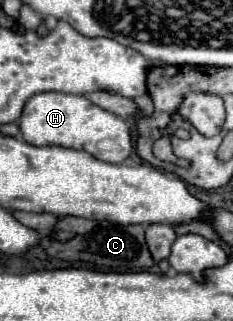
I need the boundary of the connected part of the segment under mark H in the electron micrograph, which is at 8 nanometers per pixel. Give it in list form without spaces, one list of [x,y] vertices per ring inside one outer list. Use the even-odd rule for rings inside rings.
[[[66,93],[32,95],[26,101],[20,117],[20,131],[24,135],[24,141],[30,145],[60,145],[70,149],[86,149],[88,153],[100,153],[94,157],[106,163],[122,163],[132,153],[128,123],[108,111],[102,111],[98,105],[90,103],[84,95]]]

